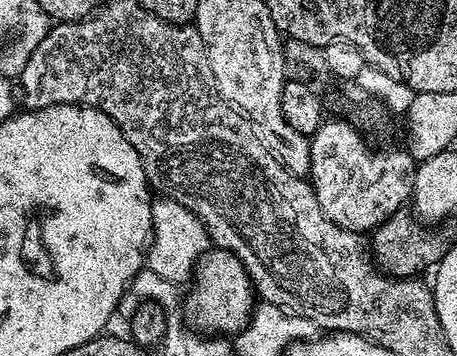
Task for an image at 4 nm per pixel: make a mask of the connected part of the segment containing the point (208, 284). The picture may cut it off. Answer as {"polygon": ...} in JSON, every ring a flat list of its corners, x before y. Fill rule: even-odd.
{"polygon":[[216,246,210,247,197,259,192,284,193,289,185,296,186,325,201,334,236,334,245,327,254,312,255,293,243,262,239,262,235,254]]}

